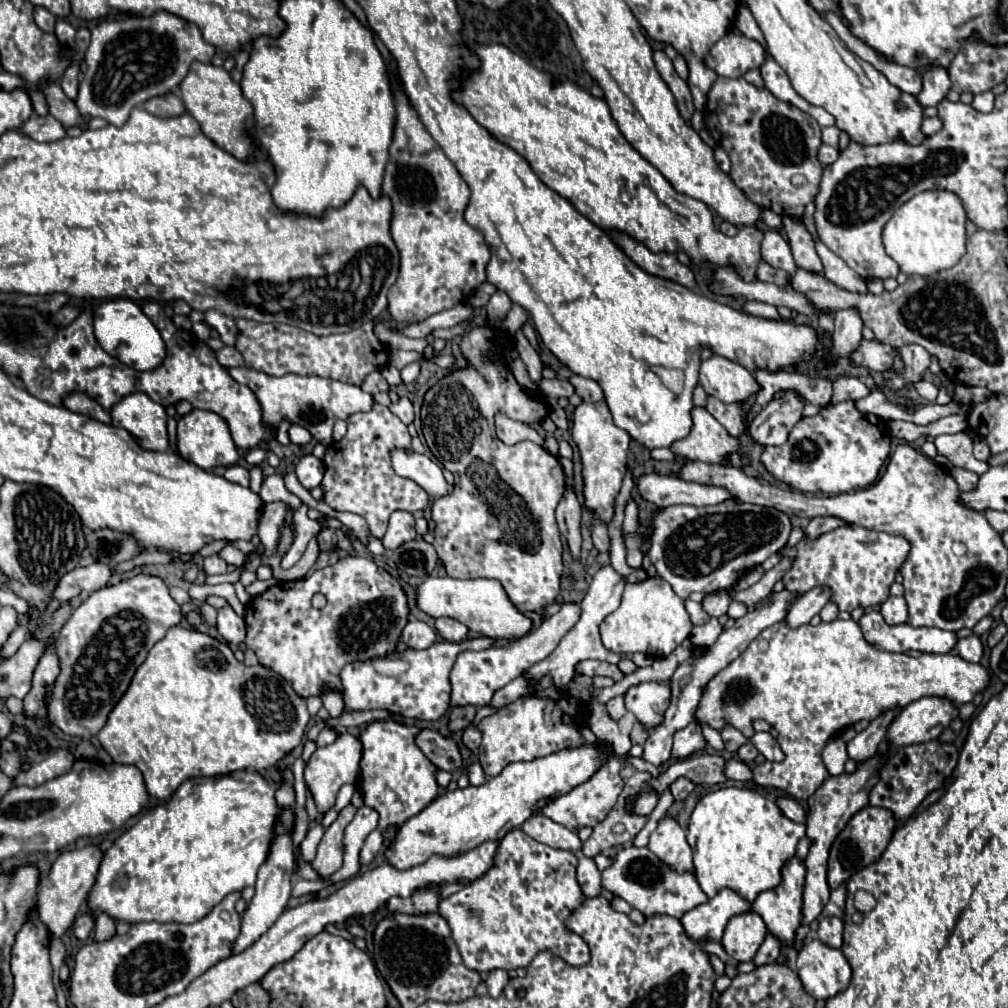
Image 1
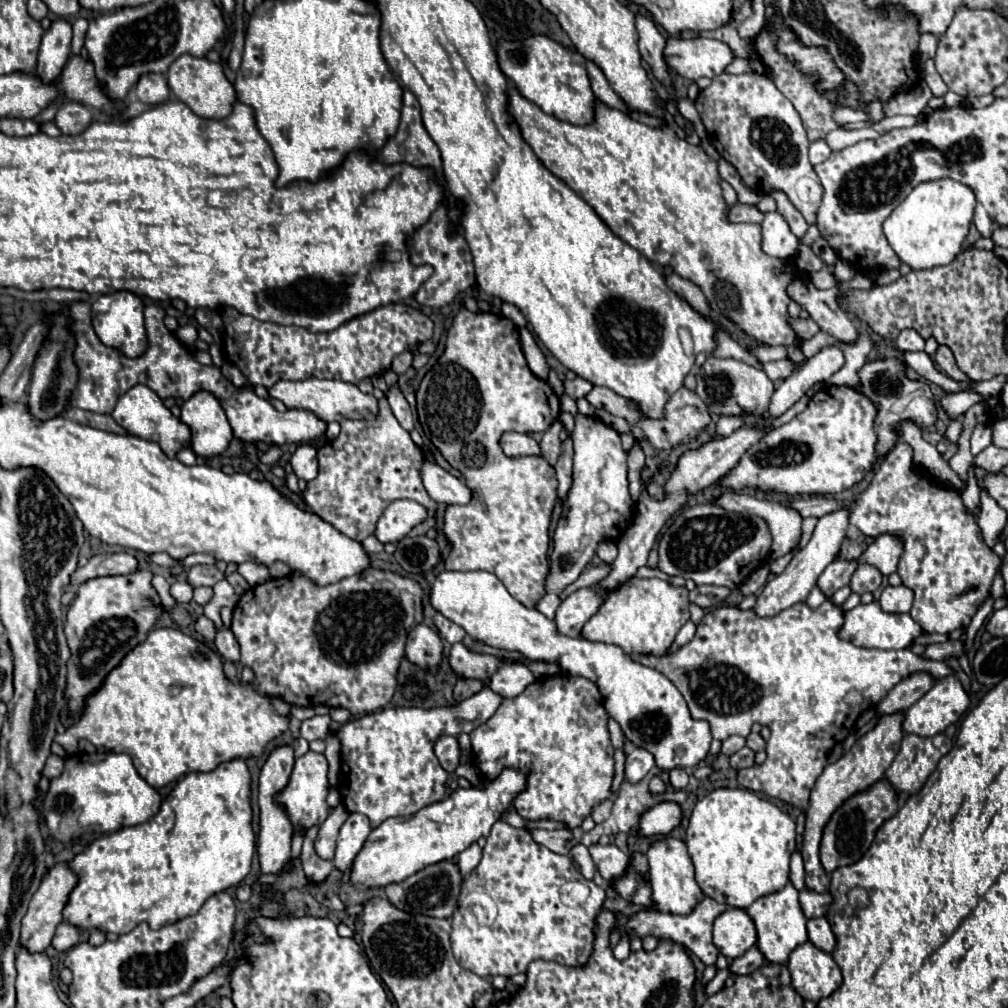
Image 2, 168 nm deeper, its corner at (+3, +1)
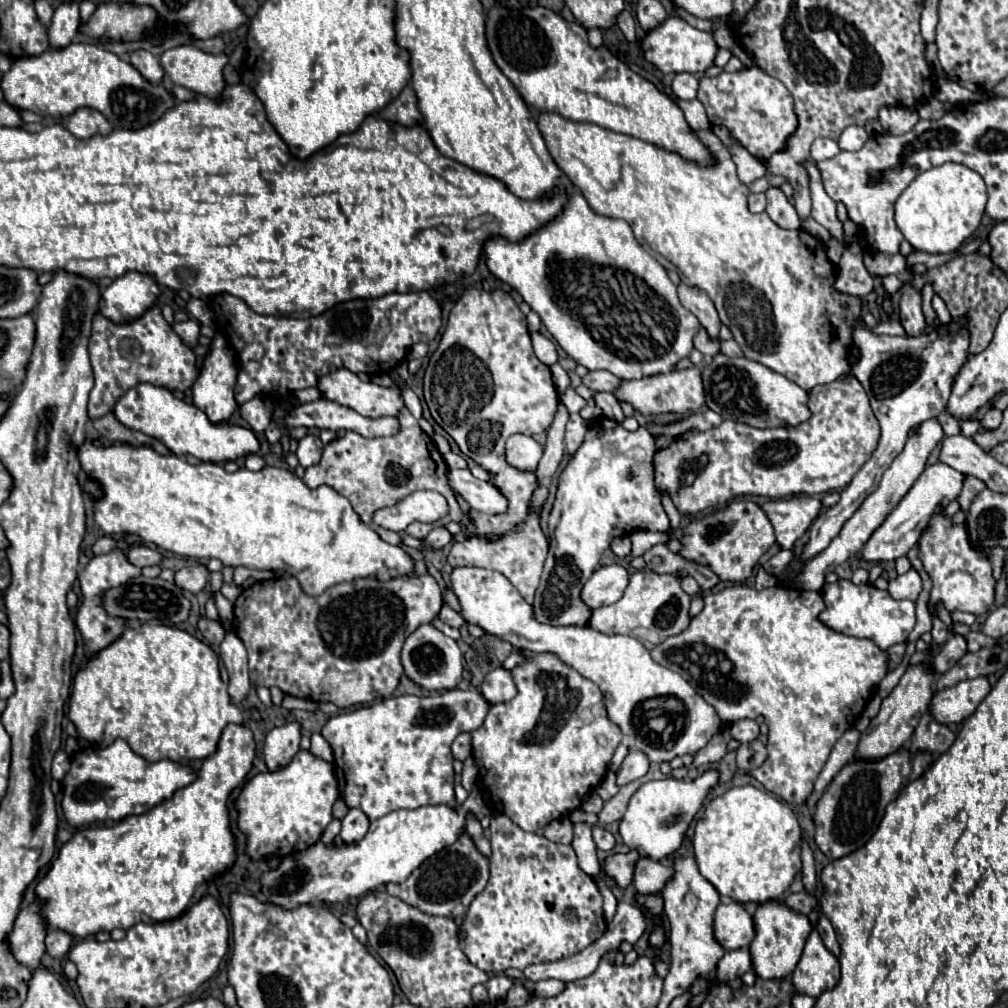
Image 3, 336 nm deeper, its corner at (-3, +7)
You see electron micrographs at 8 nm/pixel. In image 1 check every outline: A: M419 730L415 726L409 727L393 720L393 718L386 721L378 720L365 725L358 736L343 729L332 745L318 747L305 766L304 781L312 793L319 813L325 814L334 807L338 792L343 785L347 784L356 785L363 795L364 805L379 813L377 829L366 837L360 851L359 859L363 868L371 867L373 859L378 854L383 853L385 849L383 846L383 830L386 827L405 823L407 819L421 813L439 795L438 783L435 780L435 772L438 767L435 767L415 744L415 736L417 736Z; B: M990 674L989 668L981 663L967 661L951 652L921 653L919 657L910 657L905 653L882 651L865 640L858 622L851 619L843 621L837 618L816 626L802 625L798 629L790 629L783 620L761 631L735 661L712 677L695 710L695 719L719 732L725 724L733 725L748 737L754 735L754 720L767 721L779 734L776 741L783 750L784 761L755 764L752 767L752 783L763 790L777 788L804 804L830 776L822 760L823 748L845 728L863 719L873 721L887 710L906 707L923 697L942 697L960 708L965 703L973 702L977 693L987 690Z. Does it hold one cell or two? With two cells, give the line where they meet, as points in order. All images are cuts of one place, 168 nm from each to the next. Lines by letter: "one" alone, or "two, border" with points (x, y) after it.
A: two, border (358, 736), (362, 744), (362, 754), (359, 762), (359, 778), (356, 784)
B: one

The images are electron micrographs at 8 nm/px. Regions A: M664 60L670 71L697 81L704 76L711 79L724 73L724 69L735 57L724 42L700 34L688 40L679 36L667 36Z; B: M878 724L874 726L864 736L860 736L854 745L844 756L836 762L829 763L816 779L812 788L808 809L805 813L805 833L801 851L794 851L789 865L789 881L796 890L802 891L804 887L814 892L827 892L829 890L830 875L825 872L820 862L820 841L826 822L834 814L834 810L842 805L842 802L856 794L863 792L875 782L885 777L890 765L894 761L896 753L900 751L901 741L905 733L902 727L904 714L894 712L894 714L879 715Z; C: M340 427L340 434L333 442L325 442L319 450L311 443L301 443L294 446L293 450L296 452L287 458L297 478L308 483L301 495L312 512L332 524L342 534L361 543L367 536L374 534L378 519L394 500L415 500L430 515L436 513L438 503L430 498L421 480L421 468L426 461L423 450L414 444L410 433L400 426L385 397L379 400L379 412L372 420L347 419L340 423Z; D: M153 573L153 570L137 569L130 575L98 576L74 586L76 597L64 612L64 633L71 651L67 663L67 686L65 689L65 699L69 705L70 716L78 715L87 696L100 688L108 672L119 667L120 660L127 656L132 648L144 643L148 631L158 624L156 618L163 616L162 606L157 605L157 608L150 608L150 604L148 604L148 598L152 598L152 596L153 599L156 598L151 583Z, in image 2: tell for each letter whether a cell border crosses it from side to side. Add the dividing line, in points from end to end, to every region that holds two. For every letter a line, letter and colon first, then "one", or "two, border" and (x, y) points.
A: one
B: two, border (800, 852), (803, 869), (805, 886)
C: two, border (317, 450), (317, 473), (312, 479), (307, 481)
D: one

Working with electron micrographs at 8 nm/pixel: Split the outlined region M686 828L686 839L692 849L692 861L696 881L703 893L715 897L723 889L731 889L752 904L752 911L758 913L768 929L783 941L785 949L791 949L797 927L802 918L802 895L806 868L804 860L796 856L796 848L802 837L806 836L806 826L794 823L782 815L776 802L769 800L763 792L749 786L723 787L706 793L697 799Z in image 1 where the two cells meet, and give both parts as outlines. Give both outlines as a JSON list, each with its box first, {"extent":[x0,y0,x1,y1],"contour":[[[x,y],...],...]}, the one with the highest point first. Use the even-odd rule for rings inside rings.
[{"extent":[686,786,806,904],"contour":[[[749,786],[719,788],[706,793],[697,802],[697,805],[696,802],[693,805],[686,828],[686,839],[692,849],[695,878],[703,893],[713,898],[719,891],[731,889],[752,904],[763,891],[777,887],[782,880],[781,868],[785,861],[796,856],[798,842],[806,836],[806,826],[787,819],[776,802]]]},{"extent":[752,856,806,950],"contour":[[[799,856],[791,857],[791,859],[785,861],[785,864],[781,868],[781,883],[777,887],[774,887],[774,889],[763,891],[752,903],[752,911],[758,913],[761,919],[763,919],[767,926],[768,934],[773,934],[778,939],[781,939],[787,950],[791,949],[795,932],[801,924],[805,876],[806,868],[804,860]]]}]

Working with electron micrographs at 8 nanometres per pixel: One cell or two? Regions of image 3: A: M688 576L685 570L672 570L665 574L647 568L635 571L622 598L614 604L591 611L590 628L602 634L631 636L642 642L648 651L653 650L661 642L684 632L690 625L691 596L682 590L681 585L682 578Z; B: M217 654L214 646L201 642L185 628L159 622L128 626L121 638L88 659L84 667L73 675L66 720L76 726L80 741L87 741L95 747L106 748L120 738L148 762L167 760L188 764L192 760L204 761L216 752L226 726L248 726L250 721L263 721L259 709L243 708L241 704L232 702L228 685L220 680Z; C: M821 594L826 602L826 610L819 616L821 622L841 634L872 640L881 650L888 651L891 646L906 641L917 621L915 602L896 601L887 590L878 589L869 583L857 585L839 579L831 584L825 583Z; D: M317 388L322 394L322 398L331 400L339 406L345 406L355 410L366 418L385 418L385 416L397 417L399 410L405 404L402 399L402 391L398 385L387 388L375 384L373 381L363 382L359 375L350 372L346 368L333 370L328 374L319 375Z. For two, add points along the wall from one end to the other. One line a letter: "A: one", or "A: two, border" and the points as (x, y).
A: one
B: one
C: one
D: one

